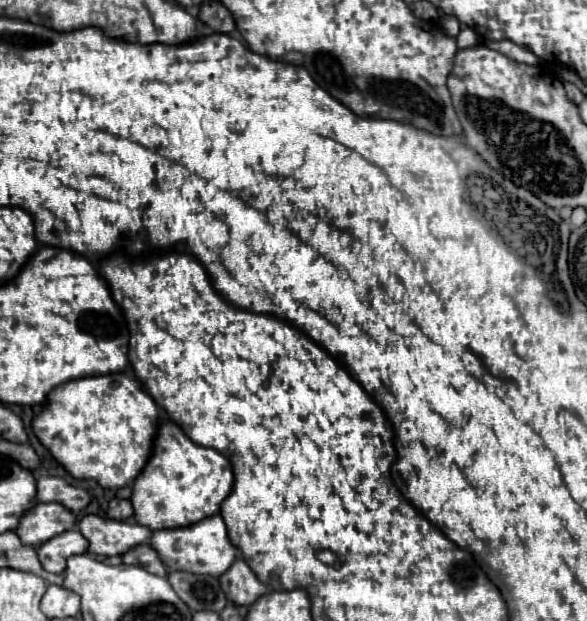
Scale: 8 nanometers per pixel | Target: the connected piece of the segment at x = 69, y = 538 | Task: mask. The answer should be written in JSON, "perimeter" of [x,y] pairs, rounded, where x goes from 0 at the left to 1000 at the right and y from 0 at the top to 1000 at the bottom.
{"perimeter":[[[119,852],[112,858],[102,858],[99,865],[89,865],[85,871],[78,871],[78,878],[68,878],[65,900],[78,919],[106,923],[112,916],[112,900],[147,890],[147,884],[150,871],[129,852]]]}

